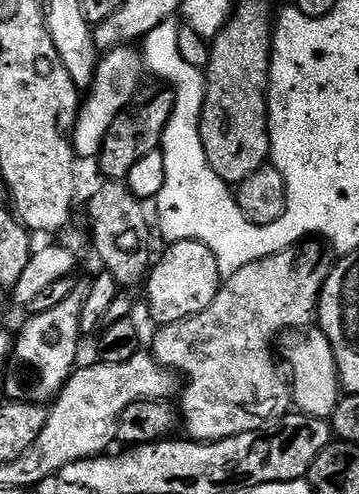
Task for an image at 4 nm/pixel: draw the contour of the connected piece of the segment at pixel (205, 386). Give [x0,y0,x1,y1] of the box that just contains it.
[151,238,330,439]

